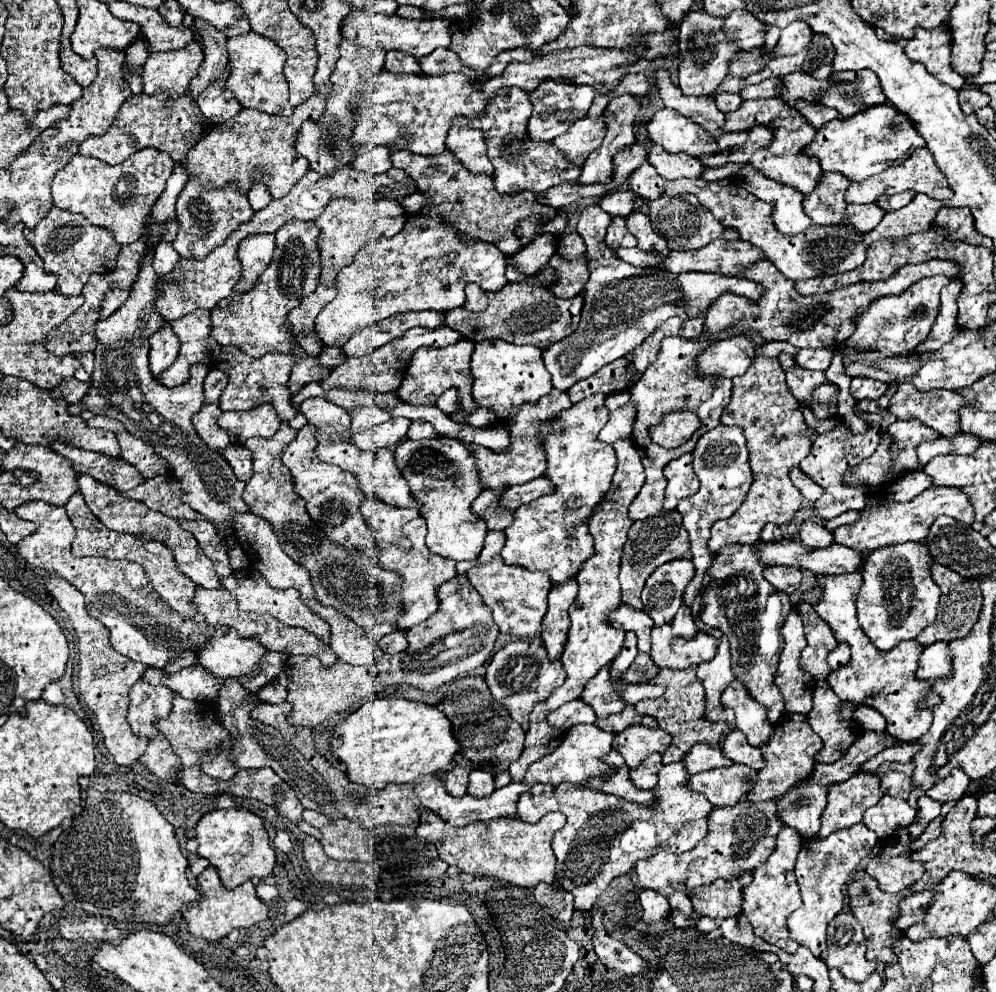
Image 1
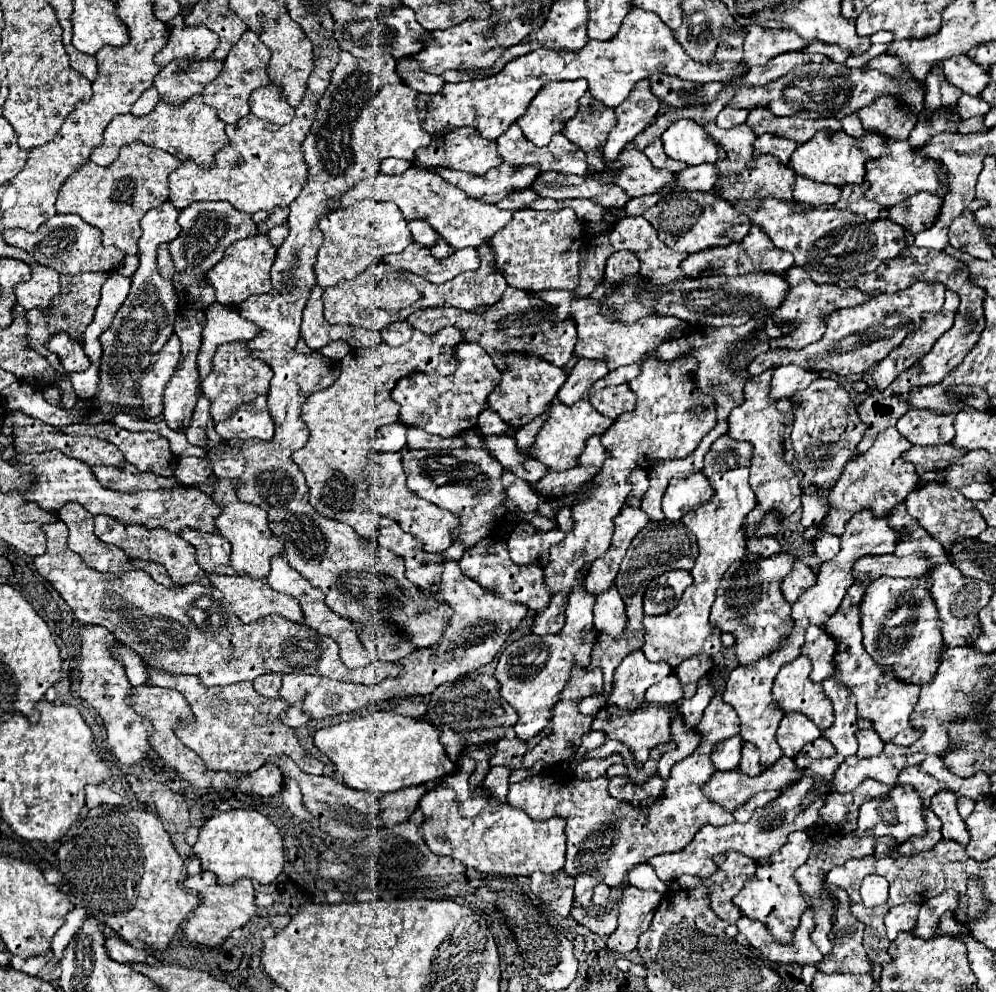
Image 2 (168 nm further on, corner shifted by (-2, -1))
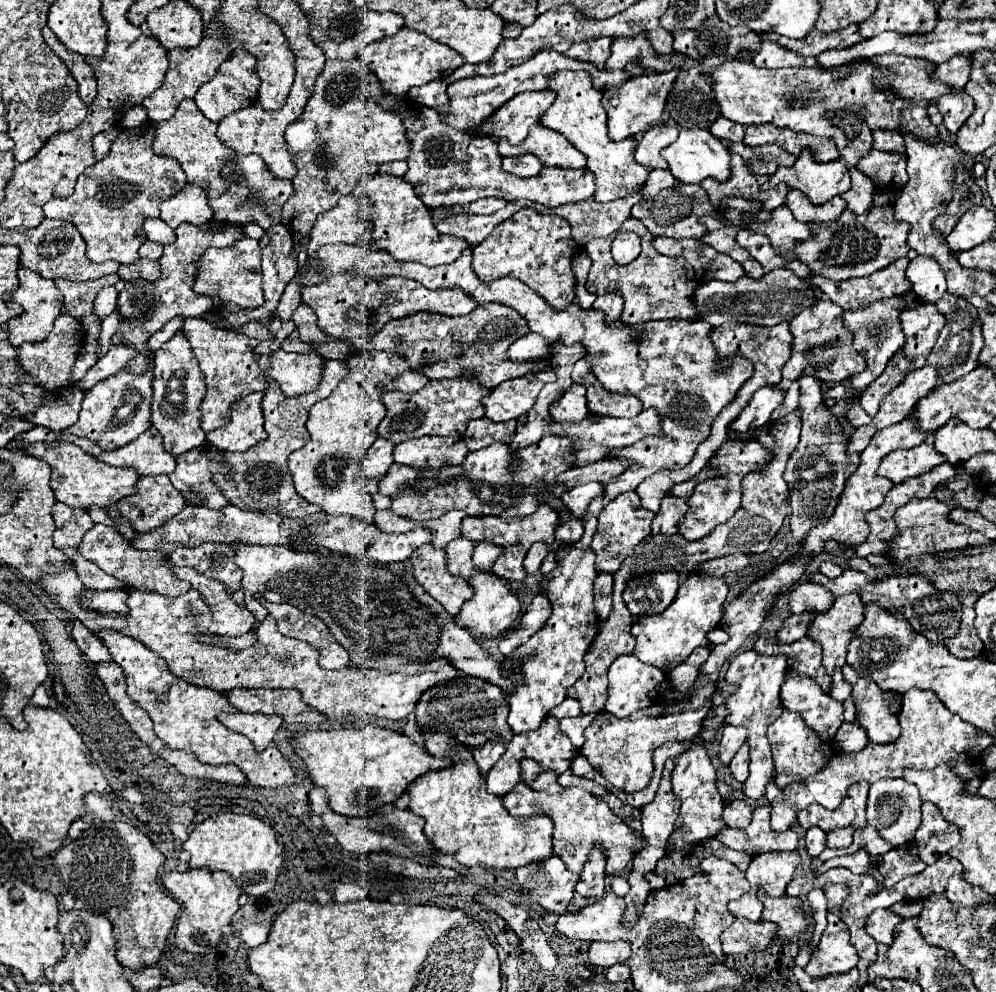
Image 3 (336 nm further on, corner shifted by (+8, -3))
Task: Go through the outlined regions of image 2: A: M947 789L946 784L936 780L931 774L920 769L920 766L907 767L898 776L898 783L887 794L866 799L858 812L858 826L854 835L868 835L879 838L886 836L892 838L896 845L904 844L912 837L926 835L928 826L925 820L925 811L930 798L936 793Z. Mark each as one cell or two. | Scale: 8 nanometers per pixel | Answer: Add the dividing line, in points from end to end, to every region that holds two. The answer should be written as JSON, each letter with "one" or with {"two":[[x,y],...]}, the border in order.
{"A":{"two":[[898,783],[908,783],[927,803]]}}

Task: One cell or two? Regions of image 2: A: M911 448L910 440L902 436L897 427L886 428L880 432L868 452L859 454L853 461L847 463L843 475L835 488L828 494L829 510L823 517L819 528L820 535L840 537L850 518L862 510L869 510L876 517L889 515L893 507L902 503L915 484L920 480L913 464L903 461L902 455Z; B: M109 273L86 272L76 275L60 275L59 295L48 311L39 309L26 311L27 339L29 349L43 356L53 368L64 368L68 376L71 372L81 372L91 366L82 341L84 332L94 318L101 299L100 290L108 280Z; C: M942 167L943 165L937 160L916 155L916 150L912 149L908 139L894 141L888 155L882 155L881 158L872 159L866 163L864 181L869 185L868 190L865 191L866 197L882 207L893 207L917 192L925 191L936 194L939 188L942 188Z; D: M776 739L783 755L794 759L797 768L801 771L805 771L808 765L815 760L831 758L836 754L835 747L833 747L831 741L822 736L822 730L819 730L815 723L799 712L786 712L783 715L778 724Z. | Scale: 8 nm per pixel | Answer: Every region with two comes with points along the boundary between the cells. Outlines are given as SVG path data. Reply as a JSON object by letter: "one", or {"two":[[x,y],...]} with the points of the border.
{"A":"one","B":{"two":[[80,343],[64,330],[59,330],[45,343],[45,346],[58,357],[63,367]]},"C":"one","D":{"two":[[821,736],[810,740],[794,758]]}}

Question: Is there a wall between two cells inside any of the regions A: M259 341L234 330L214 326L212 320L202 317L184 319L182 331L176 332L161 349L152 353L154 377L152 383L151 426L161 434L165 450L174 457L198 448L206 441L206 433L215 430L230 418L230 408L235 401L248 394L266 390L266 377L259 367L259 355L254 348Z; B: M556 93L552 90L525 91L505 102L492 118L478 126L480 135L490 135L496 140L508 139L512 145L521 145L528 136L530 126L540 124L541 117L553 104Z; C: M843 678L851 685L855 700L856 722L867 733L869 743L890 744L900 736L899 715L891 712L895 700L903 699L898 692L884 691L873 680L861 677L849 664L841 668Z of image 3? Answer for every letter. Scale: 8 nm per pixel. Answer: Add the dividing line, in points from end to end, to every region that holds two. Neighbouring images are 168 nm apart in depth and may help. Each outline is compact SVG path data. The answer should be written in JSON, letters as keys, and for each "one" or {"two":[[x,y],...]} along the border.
{"A":{"two":[[182,330],[204,380],[205,393],[199,404],[199,421],[200,427],[206,432]]},"B":"one","C":"one"}

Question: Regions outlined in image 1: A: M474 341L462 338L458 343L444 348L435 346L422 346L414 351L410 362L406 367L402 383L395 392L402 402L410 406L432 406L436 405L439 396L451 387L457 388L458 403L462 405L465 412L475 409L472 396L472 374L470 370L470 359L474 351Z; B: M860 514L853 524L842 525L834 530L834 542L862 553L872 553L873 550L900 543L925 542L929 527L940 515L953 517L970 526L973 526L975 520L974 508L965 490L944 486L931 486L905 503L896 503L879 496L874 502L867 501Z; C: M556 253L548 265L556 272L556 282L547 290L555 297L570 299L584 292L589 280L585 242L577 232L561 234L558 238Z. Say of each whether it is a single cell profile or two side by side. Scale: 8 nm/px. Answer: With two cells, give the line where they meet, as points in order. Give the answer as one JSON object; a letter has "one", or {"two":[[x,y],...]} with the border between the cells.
{"A":"one","B":"one","C":{"two":[[556,254],[567,259],[576,258],[582,254],[585,255]]}}

